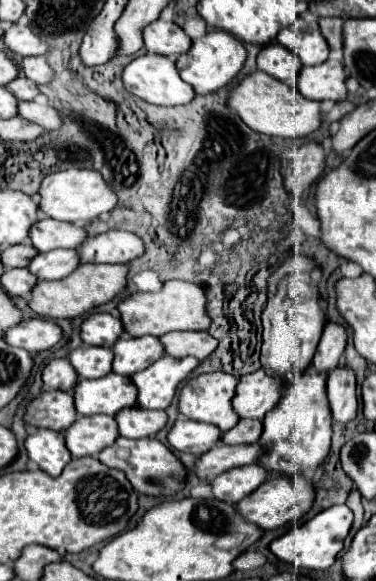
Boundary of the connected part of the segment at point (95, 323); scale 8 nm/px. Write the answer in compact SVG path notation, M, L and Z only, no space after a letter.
M104 312L92 314L80 326L80 336L84 344L90 344L90 346L110 348L122 336L122 332L124 328L122 328L120 318L112 314L104 314Z

